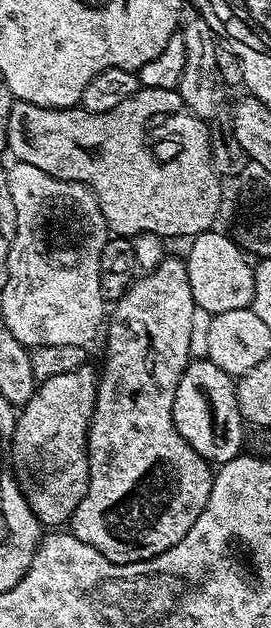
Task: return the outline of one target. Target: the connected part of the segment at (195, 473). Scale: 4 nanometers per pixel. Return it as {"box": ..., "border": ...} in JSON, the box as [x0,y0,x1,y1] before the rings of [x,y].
{"box":[68,257,214,563],"border":[[[166,257],[155,268],[139,274],[121,299],[113,304],[113,307],[114,312],[111,315],[109,312],[108,315],[110,332],[106,335],[106,364],[100,367],[96,405],[88,433],[88,469],[90,470],[88,489],[84,493],[84,501],[80,501],[80,505],[76,505],[76,513],[71,517],[68,527],[77,539],[84,541],[84,545],[92,545],[92,549],[96,549],[104,557],[108,557],[108,561],[139,563],[172,549],[172,545],[180,542],[184,533],[188,533],[188,529],[192,529],[192,525],[196,525],[196,517],[200,517],[204,505],[208,505],[208,497],[212,493],[214,484],[214,471],[211,464],[207,463],[204,457],[200,457],[200,453],[196,453],[196,449],[192,449],[192,445],[188,445],[188,441],[184,441],[184,437],[180,437],[180,433],[172,421],[172,401],[176,397],[176,385],[180,385],[180,377],[184,373],[184,369],[192,362],[190,342],[194,339],[196,304],[192,297],[192,285],[188,285],[185,262],[181,258]]]}

